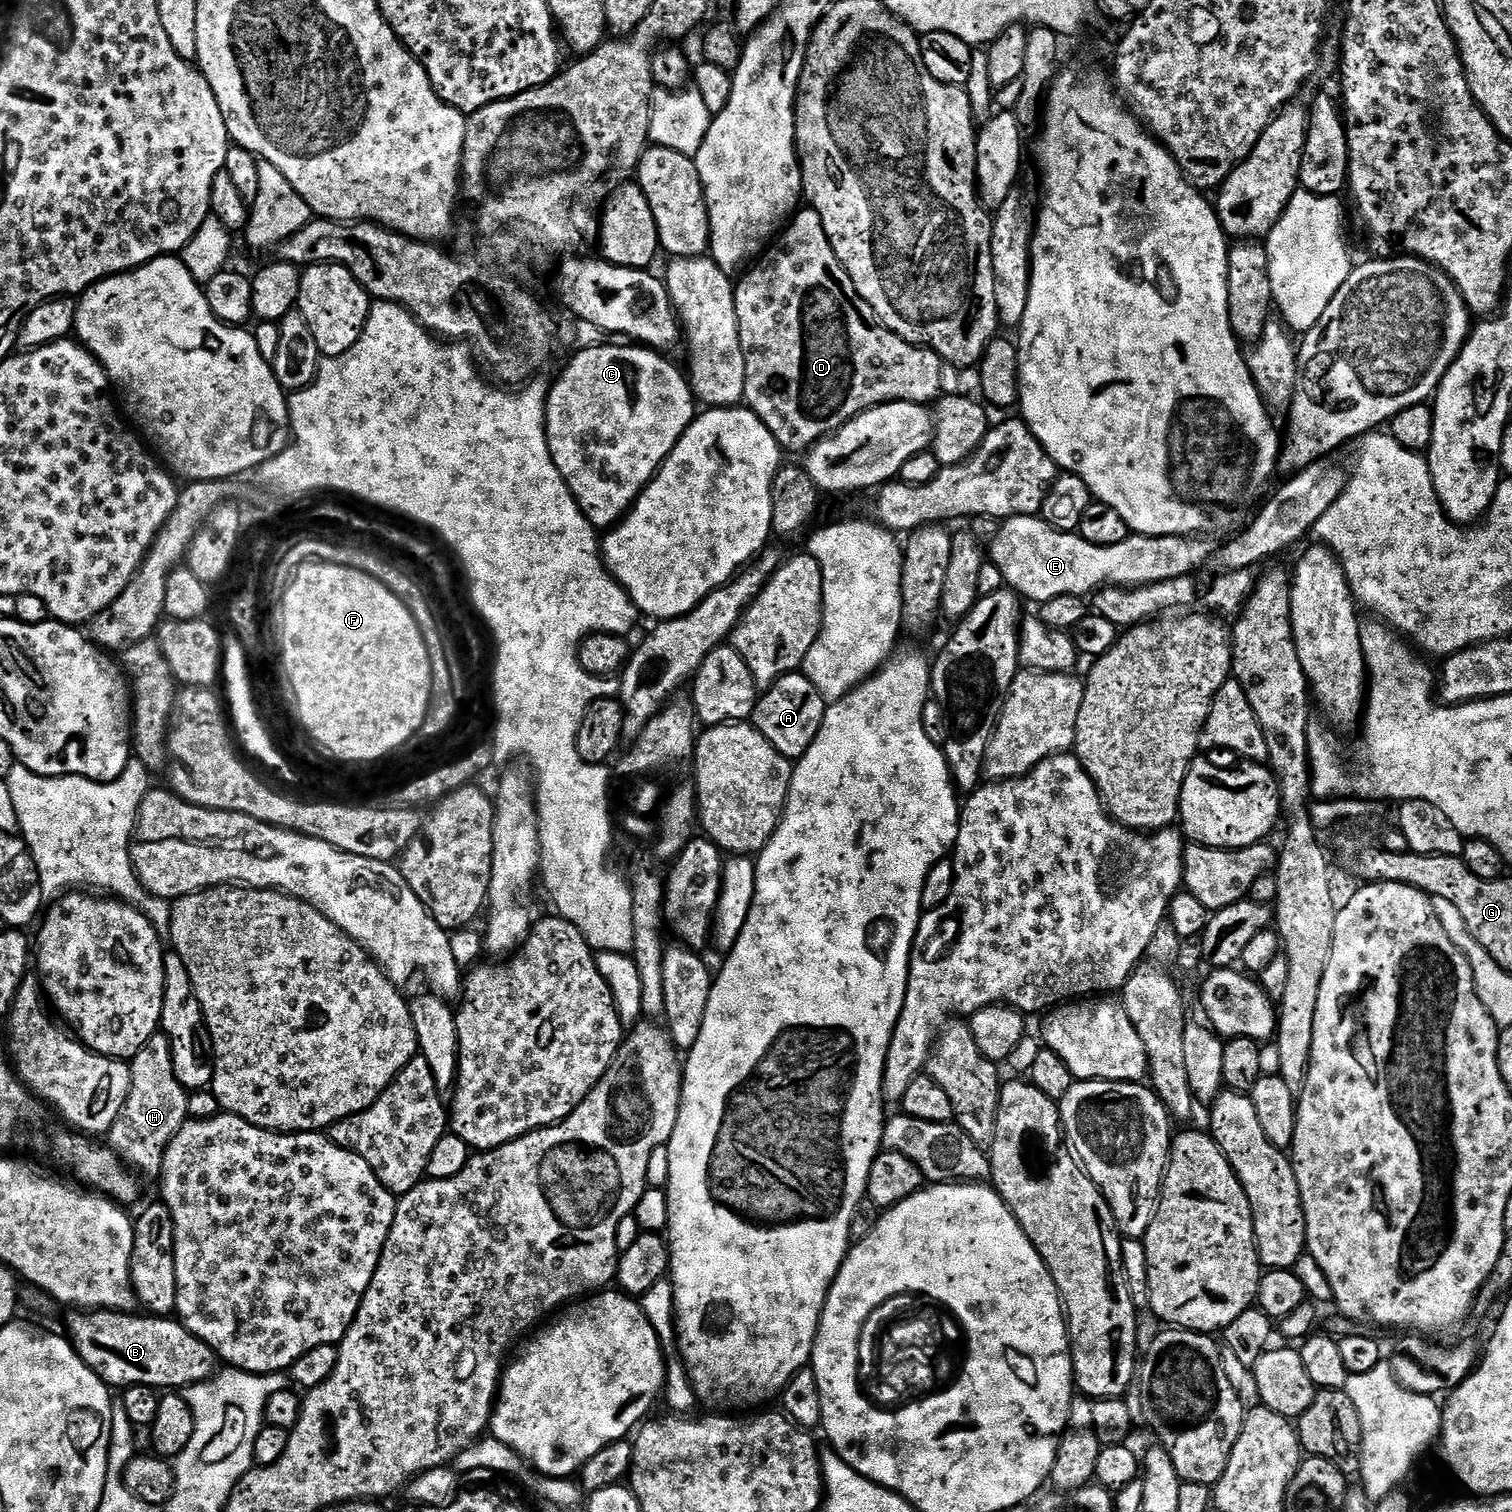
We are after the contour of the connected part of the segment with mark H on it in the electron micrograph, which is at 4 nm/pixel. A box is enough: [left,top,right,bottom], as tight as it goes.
[106,1031,190,1178]

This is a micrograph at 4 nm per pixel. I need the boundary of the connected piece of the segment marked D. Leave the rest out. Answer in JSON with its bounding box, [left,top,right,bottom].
[734,207,946,454]

